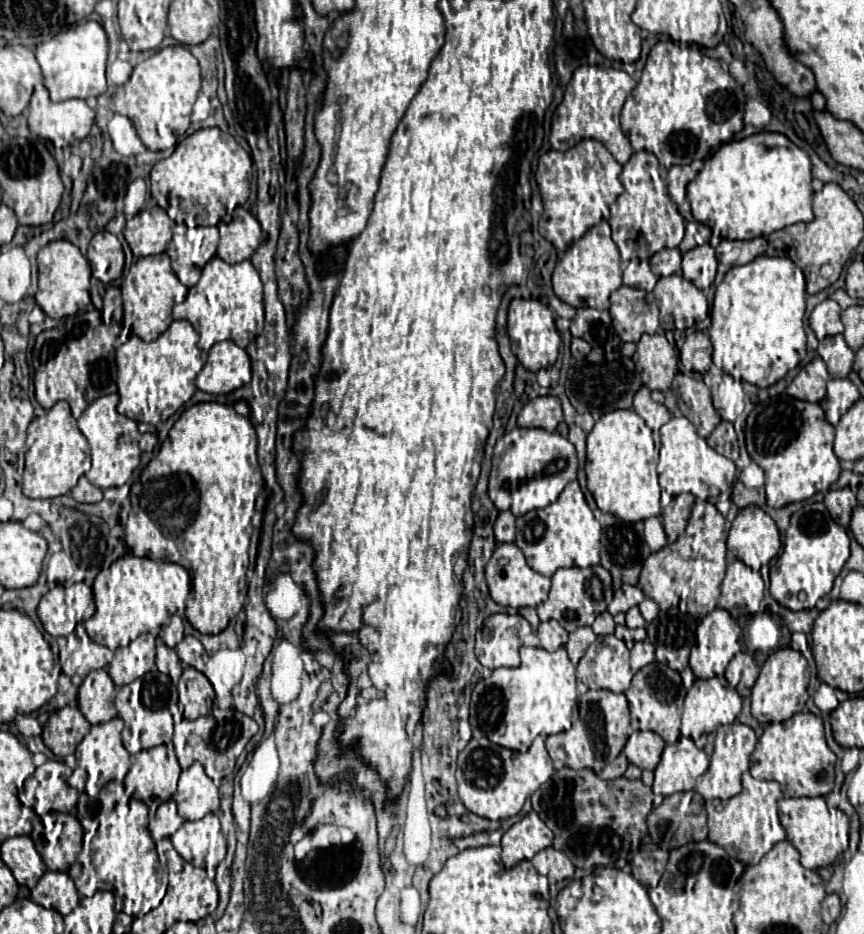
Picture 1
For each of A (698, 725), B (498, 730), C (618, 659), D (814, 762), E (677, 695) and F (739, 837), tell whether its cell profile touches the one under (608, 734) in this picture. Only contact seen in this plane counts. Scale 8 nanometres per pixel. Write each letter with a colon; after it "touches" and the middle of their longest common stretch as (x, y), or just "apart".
A: apart
B: touches (553, 734)
C: touches (615, 692)
D: apart
E: touches (628, 711)
F: apart

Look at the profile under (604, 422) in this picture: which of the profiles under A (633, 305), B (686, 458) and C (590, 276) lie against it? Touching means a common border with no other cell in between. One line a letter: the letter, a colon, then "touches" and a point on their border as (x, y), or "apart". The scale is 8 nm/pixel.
A: apart
B: touches (655, 459)
C: apart

